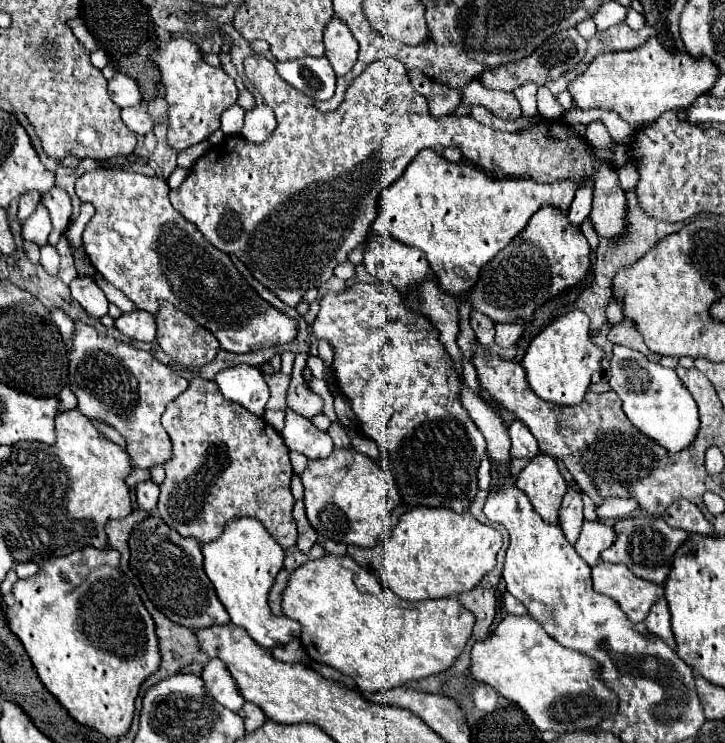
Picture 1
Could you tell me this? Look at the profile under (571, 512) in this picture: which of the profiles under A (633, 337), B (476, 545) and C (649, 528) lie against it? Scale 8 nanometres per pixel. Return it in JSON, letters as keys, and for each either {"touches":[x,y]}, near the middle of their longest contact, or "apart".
{"A":"apart","B":"apart","C":"apart"}

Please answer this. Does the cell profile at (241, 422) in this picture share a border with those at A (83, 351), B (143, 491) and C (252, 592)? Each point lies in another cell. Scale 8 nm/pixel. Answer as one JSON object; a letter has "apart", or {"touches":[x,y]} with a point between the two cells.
{"A":{"touches":[162,424]},"B":{"touches":[157,499]},"C":{"touches":[258,521]}}

